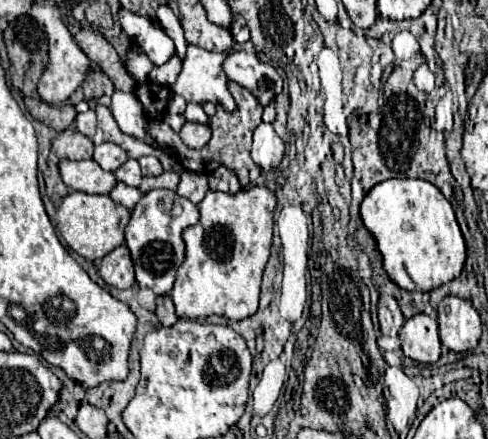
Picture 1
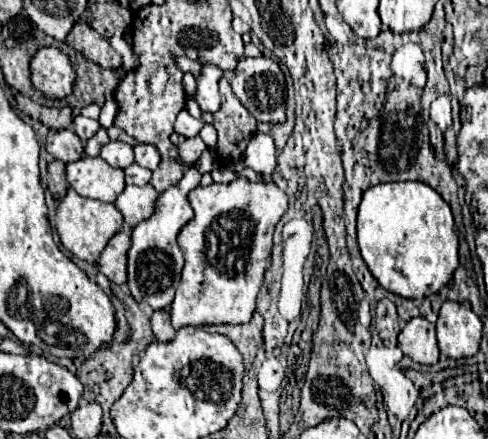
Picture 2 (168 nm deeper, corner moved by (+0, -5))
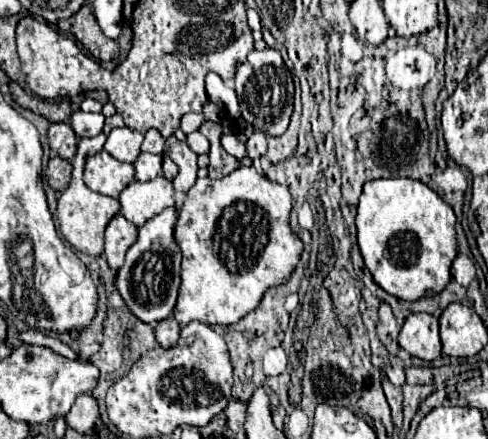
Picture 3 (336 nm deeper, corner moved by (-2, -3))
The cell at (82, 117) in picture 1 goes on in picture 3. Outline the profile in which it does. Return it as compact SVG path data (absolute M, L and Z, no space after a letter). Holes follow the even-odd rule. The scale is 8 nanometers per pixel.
M77 110L71 114L69 124L75 130L75 134L83 138L83 136L97 136L103 130L103 120L105 120L103 114L85 114Z

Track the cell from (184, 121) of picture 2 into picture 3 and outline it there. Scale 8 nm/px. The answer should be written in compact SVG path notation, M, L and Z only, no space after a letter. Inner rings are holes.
M201 132L187 134L187 140L185 142L189 144L189 148L193 152L197 152L197 154L209 154L209 140Z

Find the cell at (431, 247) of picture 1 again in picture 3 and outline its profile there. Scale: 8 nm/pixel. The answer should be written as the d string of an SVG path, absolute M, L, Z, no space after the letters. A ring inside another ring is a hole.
M381 178L381 180L371 180L371 182L365 182L363 186L363 194L359 198L359 206L357 206L357 218L355 218L355 226L357 226L357 240L359 240L359 248L361 248L361 254L363 254L363 260L365 260L365 266L369 268L369 272L373 274L373 280L391 296L399 298L399 300L419 300L427 294L439 294L451 280L451 262L455 260L457 256L457 240L455 240L455 214L453 214L453 208L443 202L427 184L419 182L419 180L411 180L411 178Z

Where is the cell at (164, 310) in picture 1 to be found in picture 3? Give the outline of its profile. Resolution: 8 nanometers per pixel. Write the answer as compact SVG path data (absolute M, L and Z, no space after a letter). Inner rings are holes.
M173 316L161 320L157 326L155 326L155 336L157 336L157 342L161 348L171 348L177 344L177 338L179 338L179 324Z

